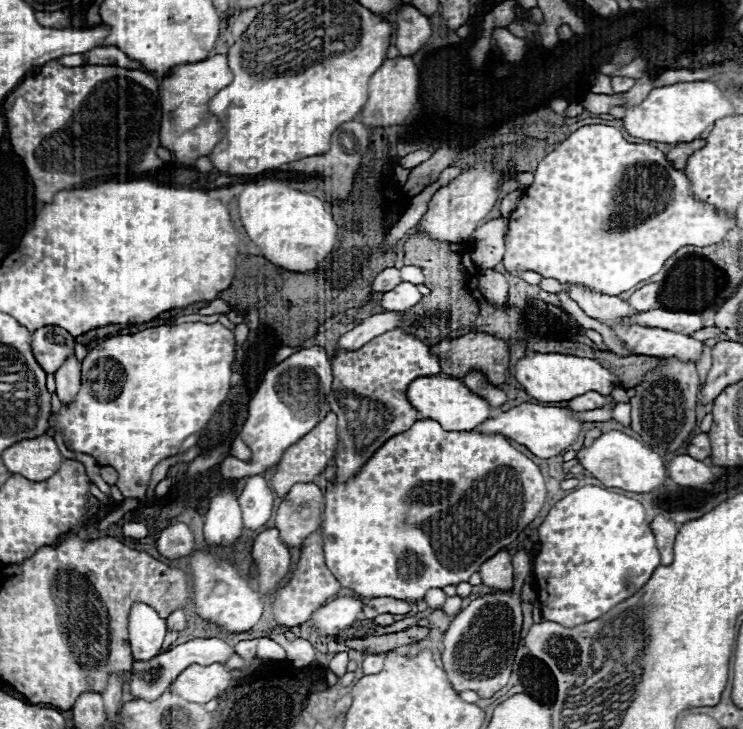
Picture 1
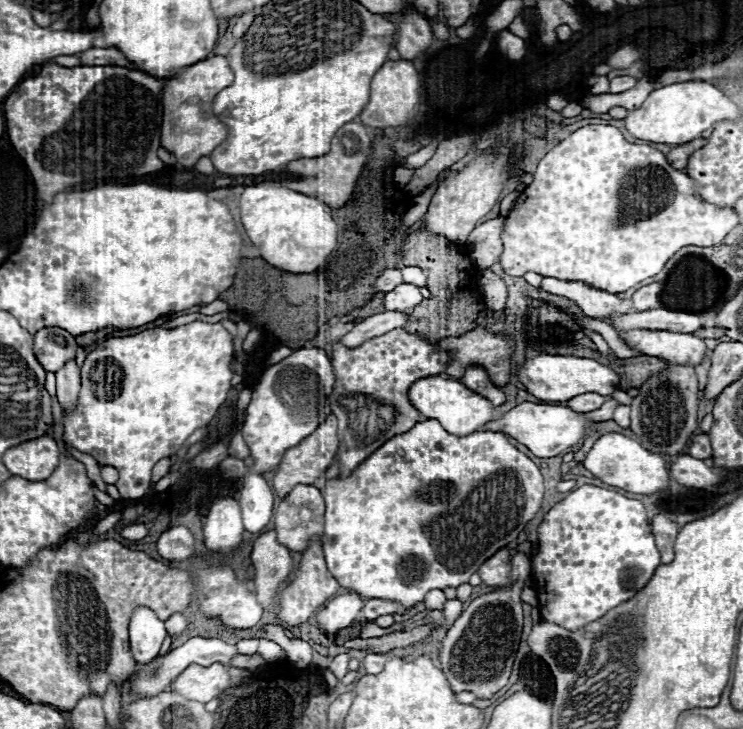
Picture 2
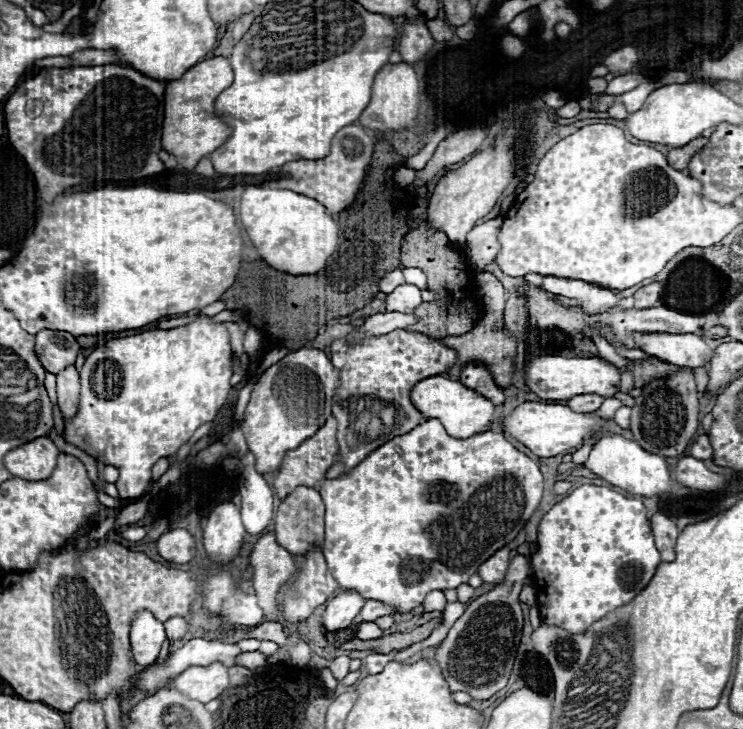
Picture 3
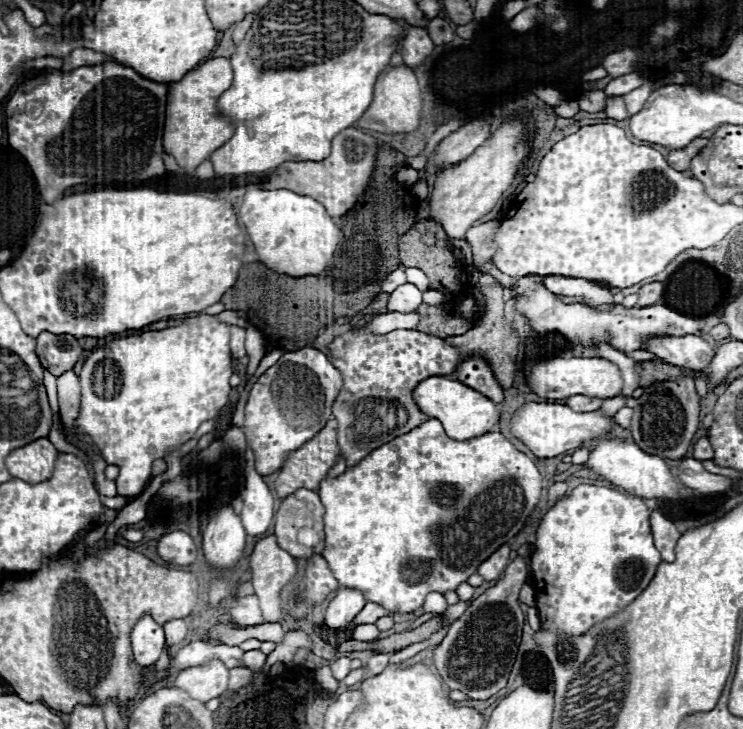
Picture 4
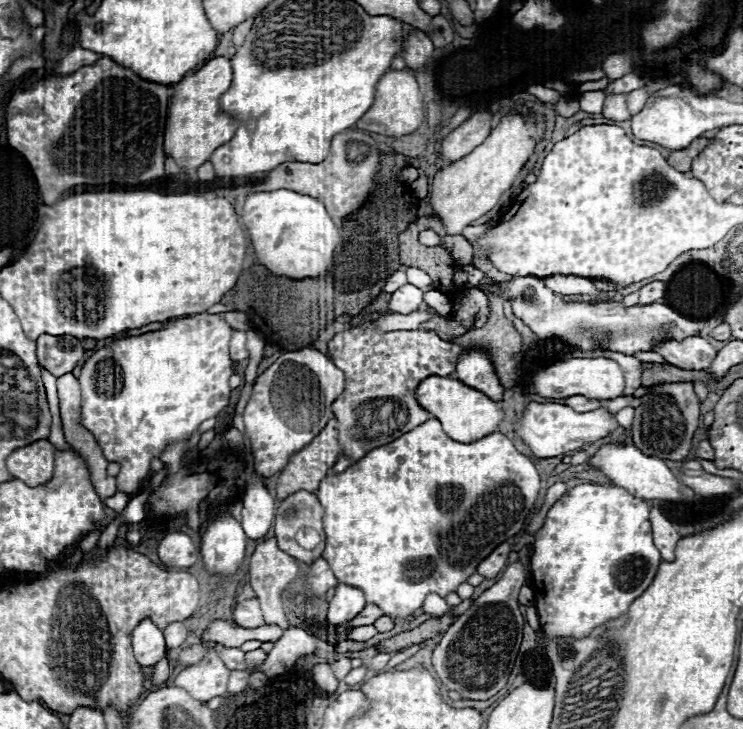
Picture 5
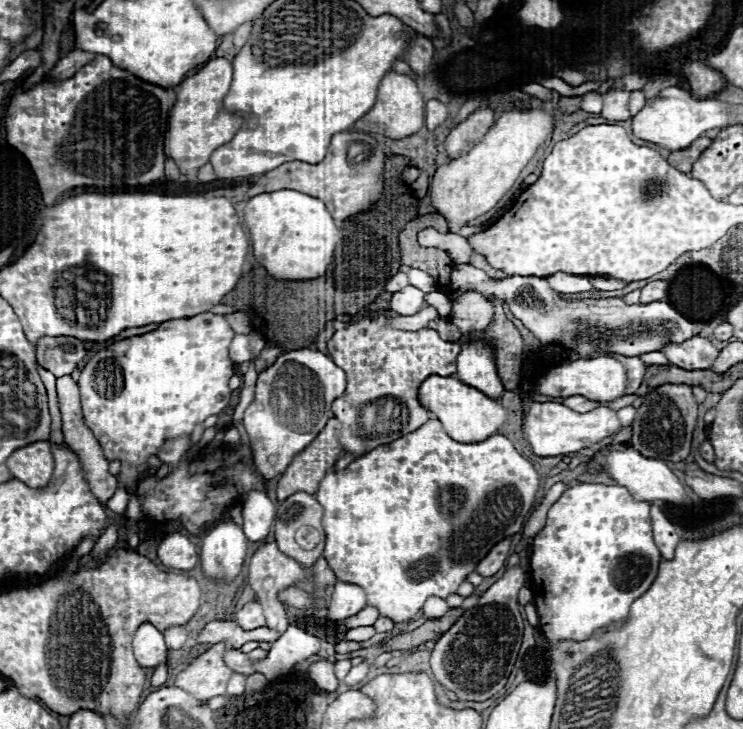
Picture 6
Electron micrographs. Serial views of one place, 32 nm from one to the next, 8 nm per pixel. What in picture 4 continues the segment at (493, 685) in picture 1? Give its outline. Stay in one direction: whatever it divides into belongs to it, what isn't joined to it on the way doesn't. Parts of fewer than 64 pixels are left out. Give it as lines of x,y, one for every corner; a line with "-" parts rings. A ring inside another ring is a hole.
516,558
506,566
496,586
472,600
468,610
450,624
448,634
434,648
434,666
450,690
460,690
472,700
488,700
506,686
522,638
524,614
518,592
526,584
526,578
528,566
522,558

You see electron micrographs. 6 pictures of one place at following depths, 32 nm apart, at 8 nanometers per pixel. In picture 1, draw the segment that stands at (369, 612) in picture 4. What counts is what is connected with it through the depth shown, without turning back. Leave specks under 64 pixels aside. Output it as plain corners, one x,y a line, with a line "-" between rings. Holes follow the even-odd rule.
372,598
364,610
362,610
362,618
366,620
374,620
380,614
408,614
412,608
412,604
406,604
402,600
394,600
394,598

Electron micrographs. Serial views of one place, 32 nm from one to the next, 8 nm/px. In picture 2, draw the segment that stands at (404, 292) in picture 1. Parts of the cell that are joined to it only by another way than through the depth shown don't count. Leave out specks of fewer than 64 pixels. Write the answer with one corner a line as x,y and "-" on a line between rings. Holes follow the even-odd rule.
400,284
384,298
386,310
404,312
404,314
410,314
420,302
422,302
422,294
420,294
420,288
414,284

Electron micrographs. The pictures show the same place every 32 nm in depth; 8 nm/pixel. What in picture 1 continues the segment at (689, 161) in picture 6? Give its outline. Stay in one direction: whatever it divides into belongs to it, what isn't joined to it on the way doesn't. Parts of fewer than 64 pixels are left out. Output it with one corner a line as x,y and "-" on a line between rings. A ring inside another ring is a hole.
696,138
696,140
692,140
692,142
678,144
676,148
672,148
672,150
666,154
666,158
672,162
672,166
674,166
676,170
682,170
682,168
686,166
688,156
690,156
692,152
696,152
698,148
702,148
704,144
706,144
706,140
704,140
704,138

